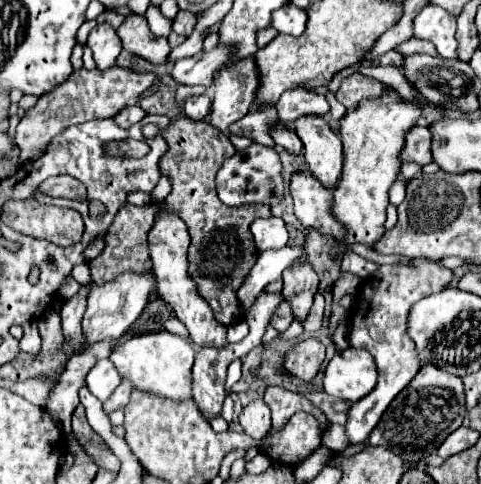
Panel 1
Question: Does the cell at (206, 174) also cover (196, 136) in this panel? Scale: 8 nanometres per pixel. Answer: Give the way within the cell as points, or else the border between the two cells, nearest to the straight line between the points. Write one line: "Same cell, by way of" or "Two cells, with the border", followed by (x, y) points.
Same cell, by way of (210, 153)

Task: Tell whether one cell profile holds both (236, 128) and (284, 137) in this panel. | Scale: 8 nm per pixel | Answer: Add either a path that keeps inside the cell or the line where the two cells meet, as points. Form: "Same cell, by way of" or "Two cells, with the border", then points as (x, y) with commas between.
Two cells, with the border (272, 129), (272, 136), (274, 139), (274, 144), (276, 146)

